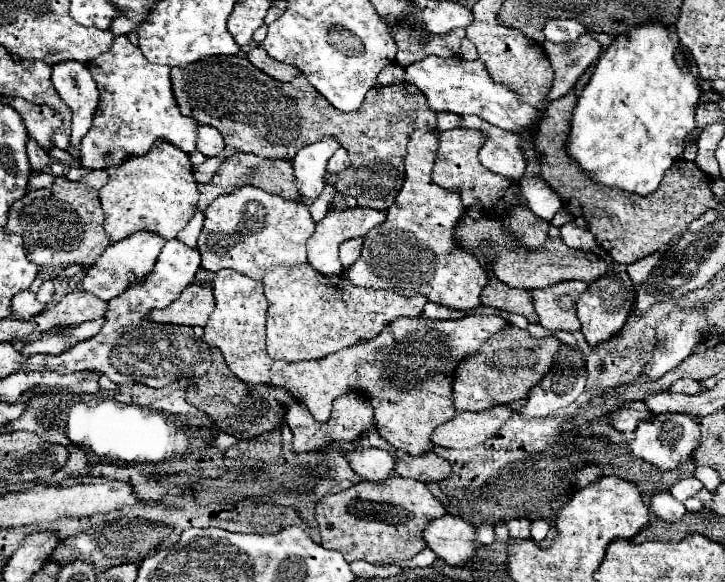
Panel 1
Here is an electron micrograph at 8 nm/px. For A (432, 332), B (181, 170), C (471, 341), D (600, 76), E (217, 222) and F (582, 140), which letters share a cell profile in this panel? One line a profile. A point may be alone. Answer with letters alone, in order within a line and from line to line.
A C
B
D F
E

